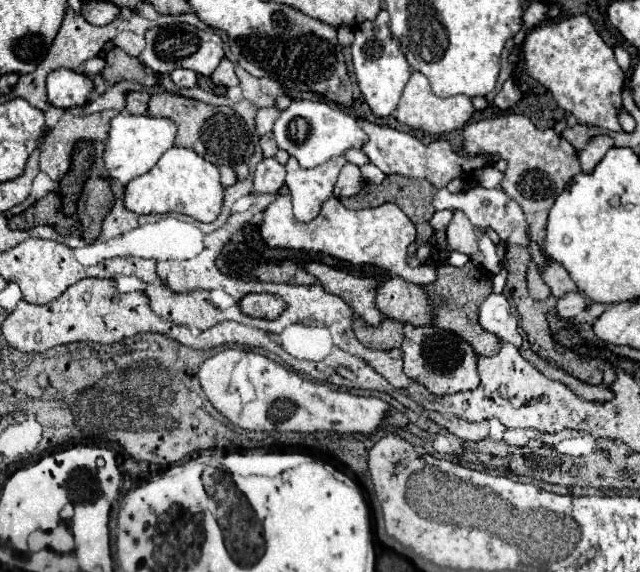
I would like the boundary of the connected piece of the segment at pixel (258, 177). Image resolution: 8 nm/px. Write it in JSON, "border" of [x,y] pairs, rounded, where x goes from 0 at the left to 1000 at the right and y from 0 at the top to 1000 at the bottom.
{"border":[[[413,276],[397,297],[397,336],[403,339],[434,339],[444,325],[447,297],[431,276]]]}

